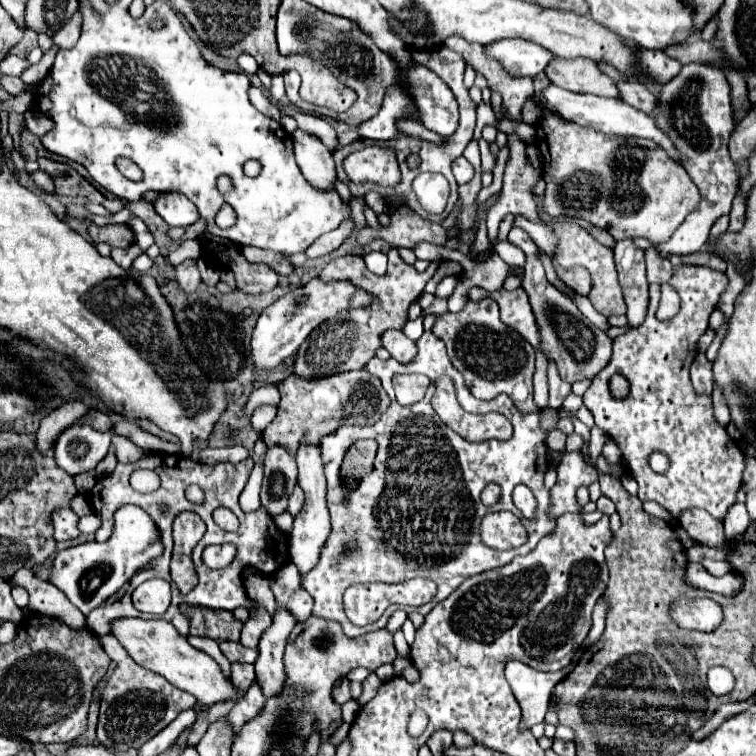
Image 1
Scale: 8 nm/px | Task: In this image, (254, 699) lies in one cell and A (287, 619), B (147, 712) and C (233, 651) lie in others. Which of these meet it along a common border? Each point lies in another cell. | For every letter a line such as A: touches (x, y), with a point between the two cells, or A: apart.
A: touches (261, 690)
B: apart
C: apart

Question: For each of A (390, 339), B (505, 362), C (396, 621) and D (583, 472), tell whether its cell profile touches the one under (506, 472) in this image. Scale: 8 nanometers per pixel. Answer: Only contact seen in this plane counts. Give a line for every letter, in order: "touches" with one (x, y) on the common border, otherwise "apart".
A: touches (411, 360)
B: touches (469, 388)
C: touches (393, 612)
D: touches (548, 508)

